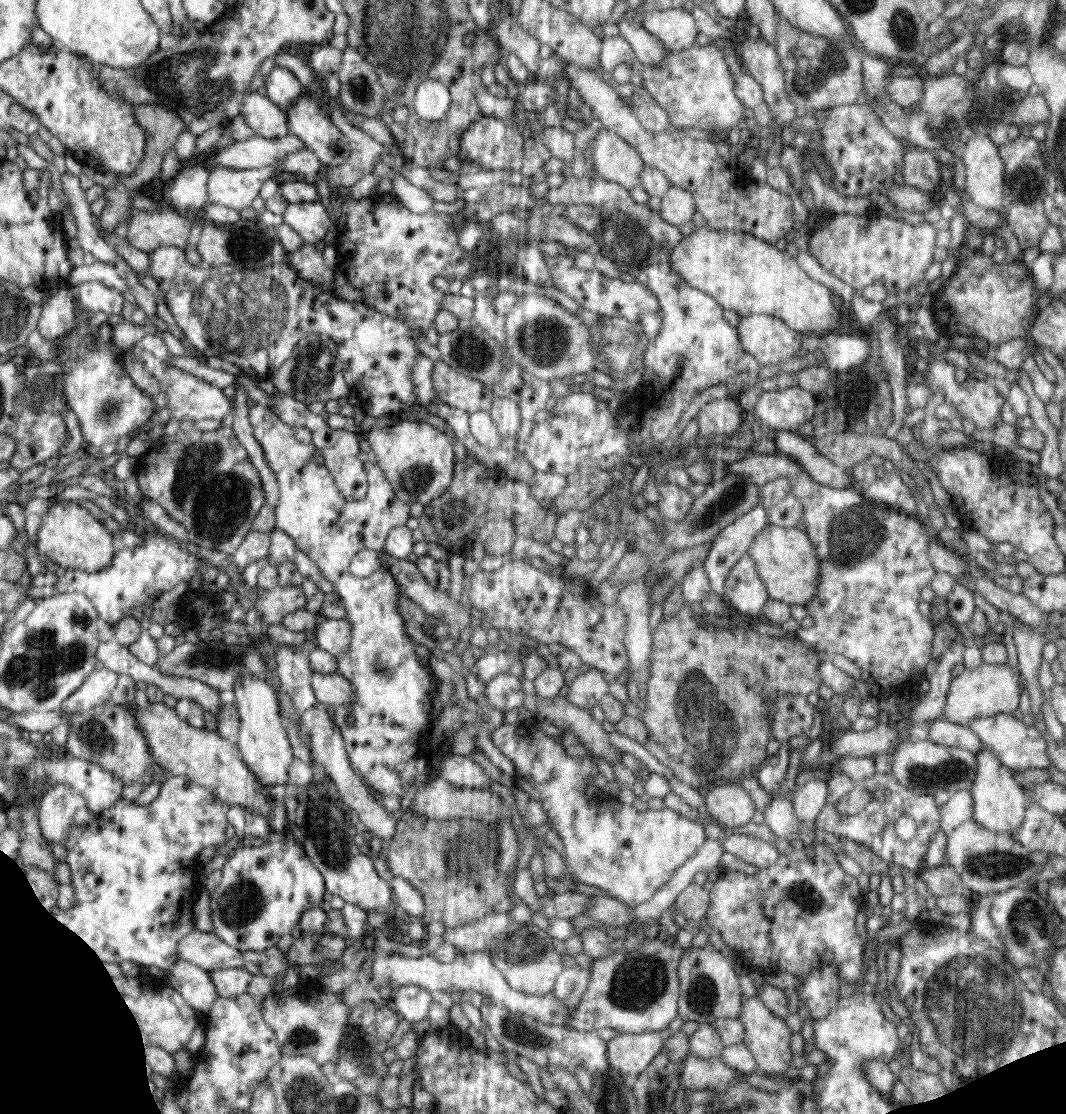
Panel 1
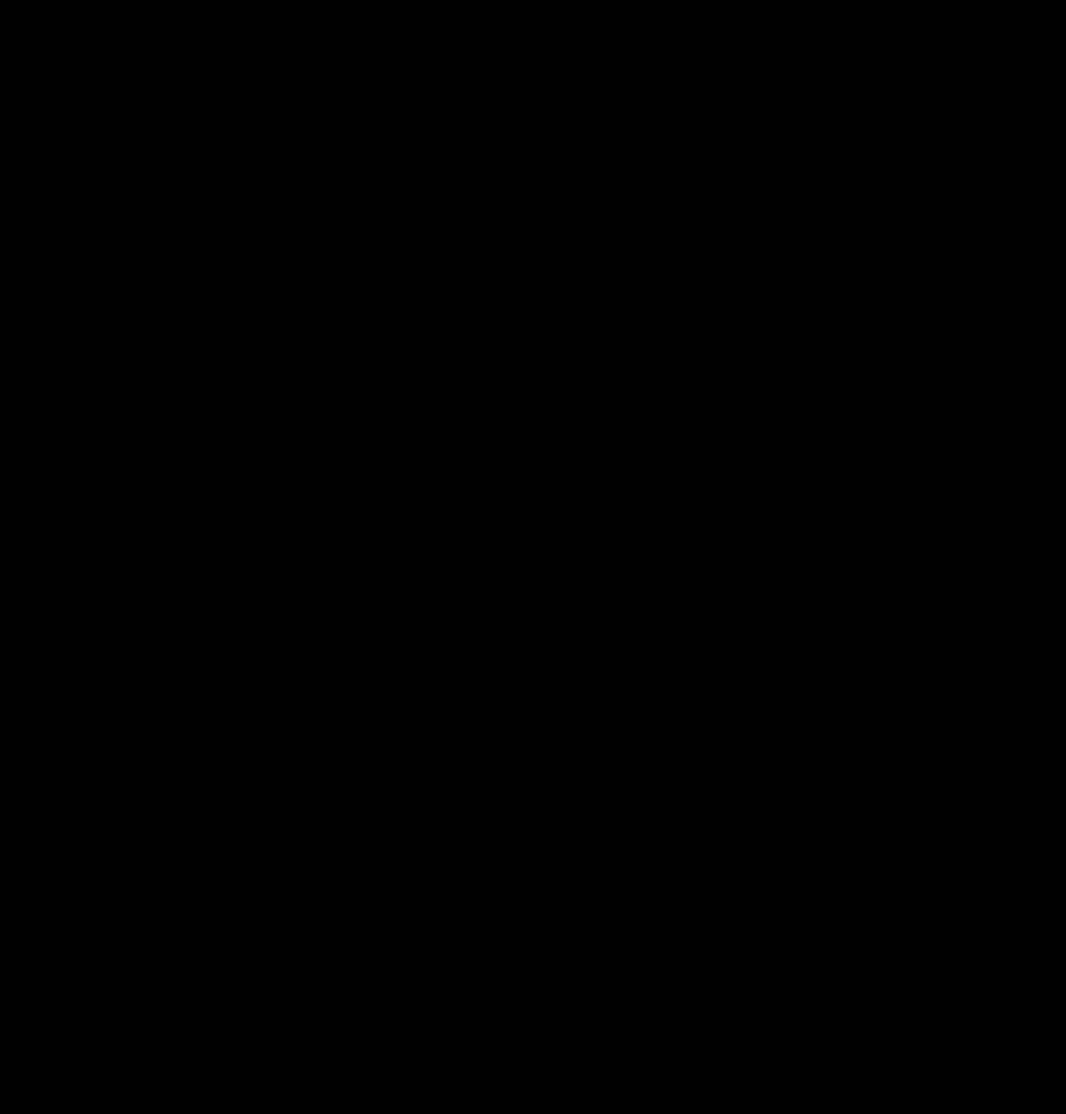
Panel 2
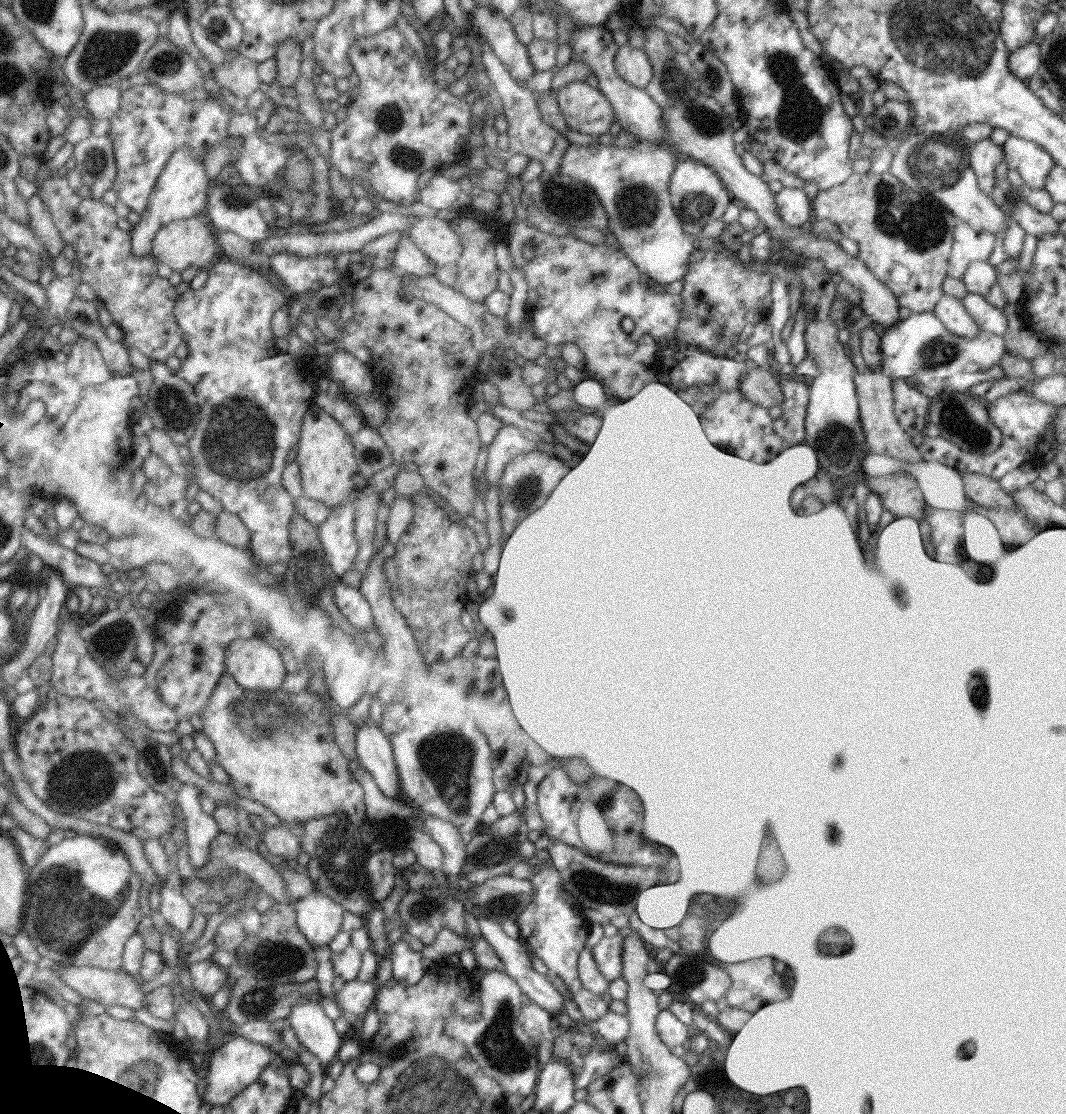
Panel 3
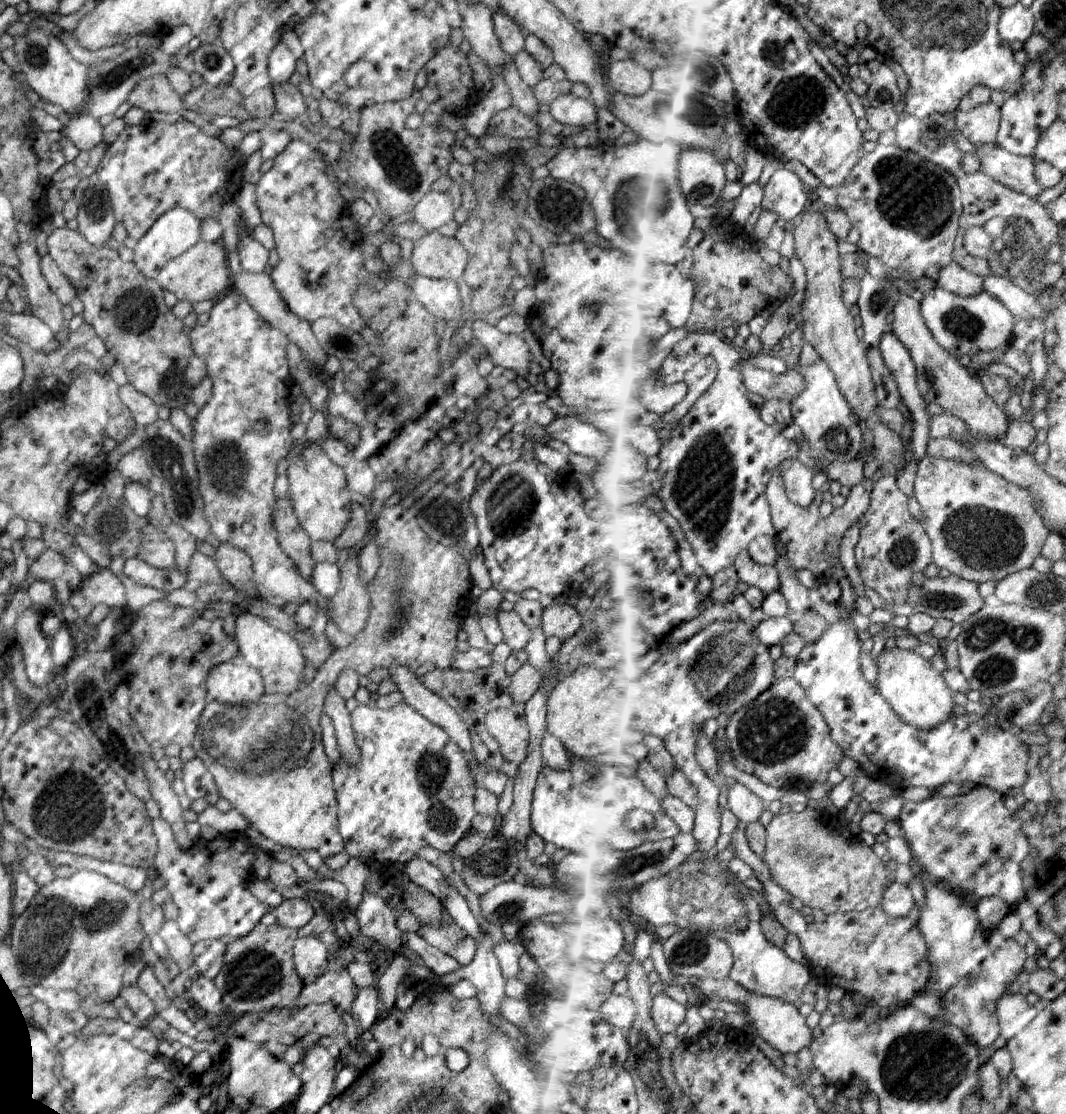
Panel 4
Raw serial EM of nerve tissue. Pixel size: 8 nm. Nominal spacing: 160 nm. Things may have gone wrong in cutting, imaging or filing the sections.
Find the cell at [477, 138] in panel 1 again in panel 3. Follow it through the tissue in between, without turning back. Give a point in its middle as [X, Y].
[408, 969]

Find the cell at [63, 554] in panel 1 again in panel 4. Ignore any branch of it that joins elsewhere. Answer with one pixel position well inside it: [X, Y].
[915, 690]

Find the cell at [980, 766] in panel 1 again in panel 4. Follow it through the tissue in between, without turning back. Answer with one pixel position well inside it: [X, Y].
[171, 236]

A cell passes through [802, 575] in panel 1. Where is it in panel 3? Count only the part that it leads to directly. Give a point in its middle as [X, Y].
[330, 473]

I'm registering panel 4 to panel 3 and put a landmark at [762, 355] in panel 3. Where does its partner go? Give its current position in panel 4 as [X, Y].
[776, 339]

